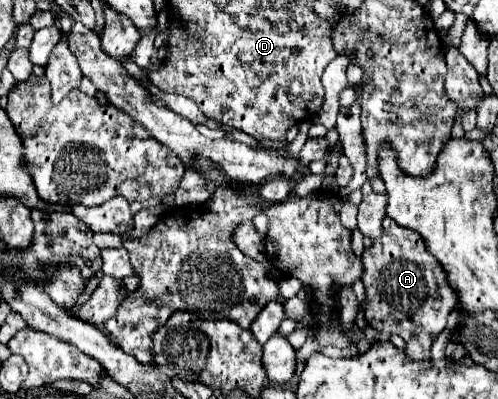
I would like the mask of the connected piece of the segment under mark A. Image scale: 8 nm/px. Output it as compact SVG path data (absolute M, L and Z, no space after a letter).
M390 217L384 219L384 235L364 249L362 255L364 275L362 283L368 291L366 321L376 331L400 335L406 341L406 349L430 351L432 341L446 327L446 317L458 301L458 293L448 283L446 271L426 249L424 239L408 229L396 225Z

